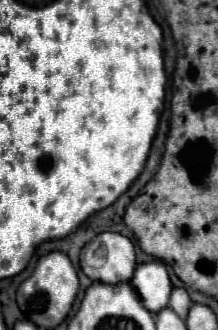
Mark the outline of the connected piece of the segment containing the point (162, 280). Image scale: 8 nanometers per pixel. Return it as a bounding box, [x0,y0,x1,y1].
[131,260,171,312]

